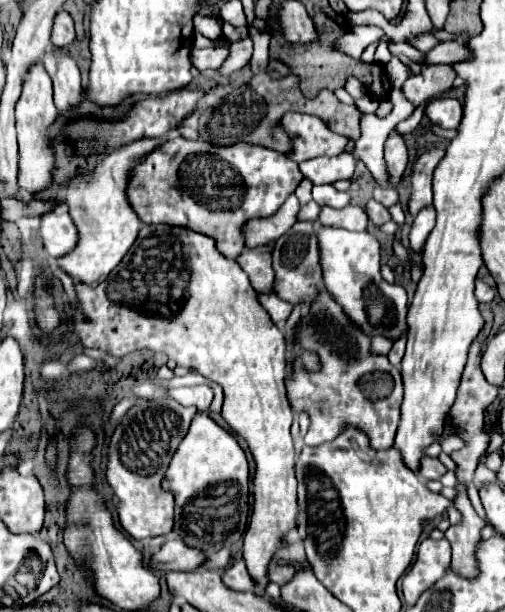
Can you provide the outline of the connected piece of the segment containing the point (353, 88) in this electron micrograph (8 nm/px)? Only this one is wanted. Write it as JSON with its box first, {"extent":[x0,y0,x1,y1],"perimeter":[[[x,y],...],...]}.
{"extent":[346,78,366,100],"perimeter":[[[348,78],[348,82],[346,82],[346,92],[348,92],[354,100],[358,100],[360,96],[366,94],[366,90],[364,90],[364,86],[362,86],[362,82],[360,82],[358,78]]]}

